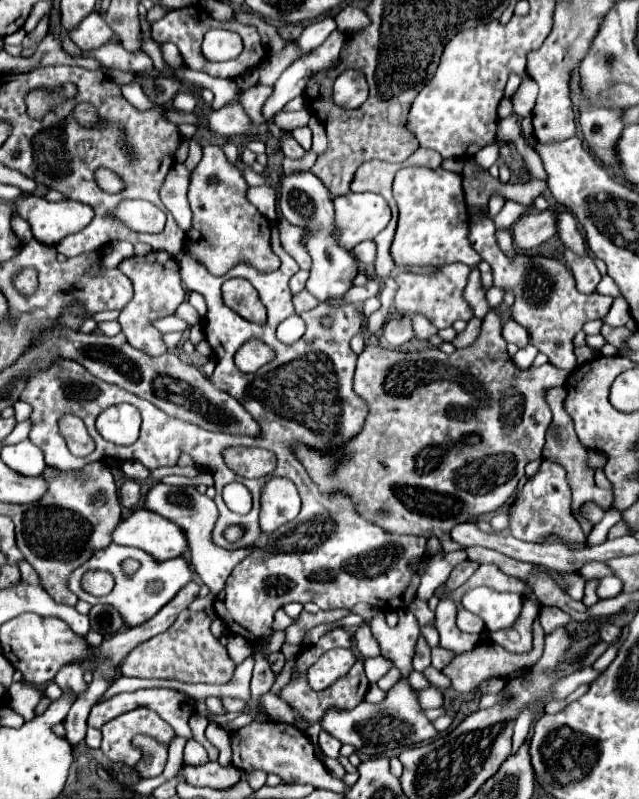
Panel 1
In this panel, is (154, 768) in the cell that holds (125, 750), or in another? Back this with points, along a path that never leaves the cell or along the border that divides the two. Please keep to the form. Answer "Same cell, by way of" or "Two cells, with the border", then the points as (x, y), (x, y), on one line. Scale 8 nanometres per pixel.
Two cells, with the border (135, 768), (135, 765), (143, 758), (143, 749), (134, 744), (136, 736), (152, 737), (152, 740), (165, 744), (168, 748)

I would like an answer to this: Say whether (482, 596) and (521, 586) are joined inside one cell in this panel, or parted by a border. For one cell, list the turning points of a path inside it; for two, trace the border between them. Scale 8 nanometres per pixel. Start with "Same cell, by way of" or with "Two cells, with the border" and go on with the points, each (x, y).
Two cells, with the border (470, 590), (487, 586), (500, 593), (520, 593), (524, 596)

